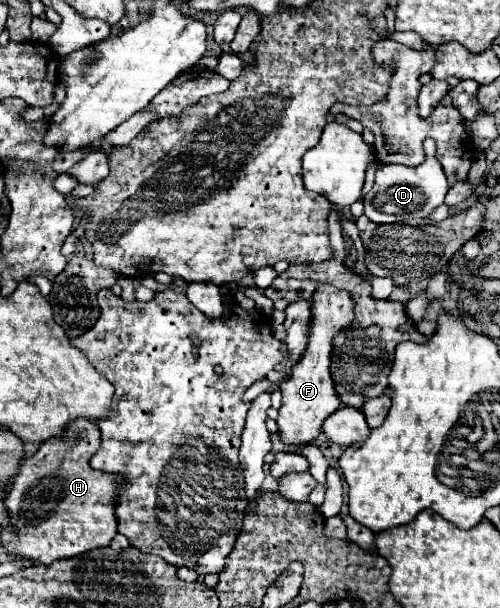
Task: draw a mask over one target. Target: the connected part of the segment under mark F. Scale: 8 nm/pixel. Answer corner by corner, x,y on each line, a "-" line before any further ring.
319,285
313,295
311,313
313,313
313,321
311,321
311,335
309,335
307,351
303,353
301,361
293,367
291,377
285,383
281,383
283,405
279,409
279,417
277,417
279,439
285,445
297,445
297,447
313,443
321,433
323,421
341,407
341,401
335,393
333,379
329,373
331,347
333,347
331,341
341,329
351,325
353,299
347,293
333,289
333,285

